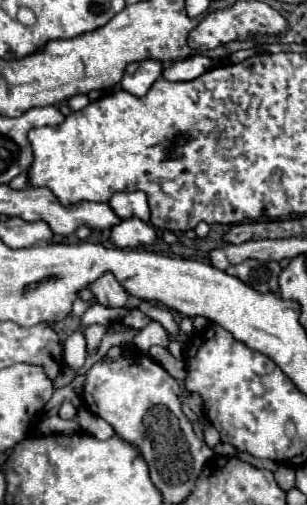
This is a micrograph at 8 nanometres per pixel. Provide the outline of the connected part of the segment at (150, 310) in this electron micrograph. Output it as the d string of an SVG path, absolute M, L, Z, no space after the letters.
M141 303L141 307L139 307L143 313L147 313L151 319L155 319L155 321L159 321L165 329L167 329L167 333L177 333L179 331L179 325L175 323L175 319L173 319L173 315L171 315L171 311L169 309L157 309L155 305L151 305L151 303Z

